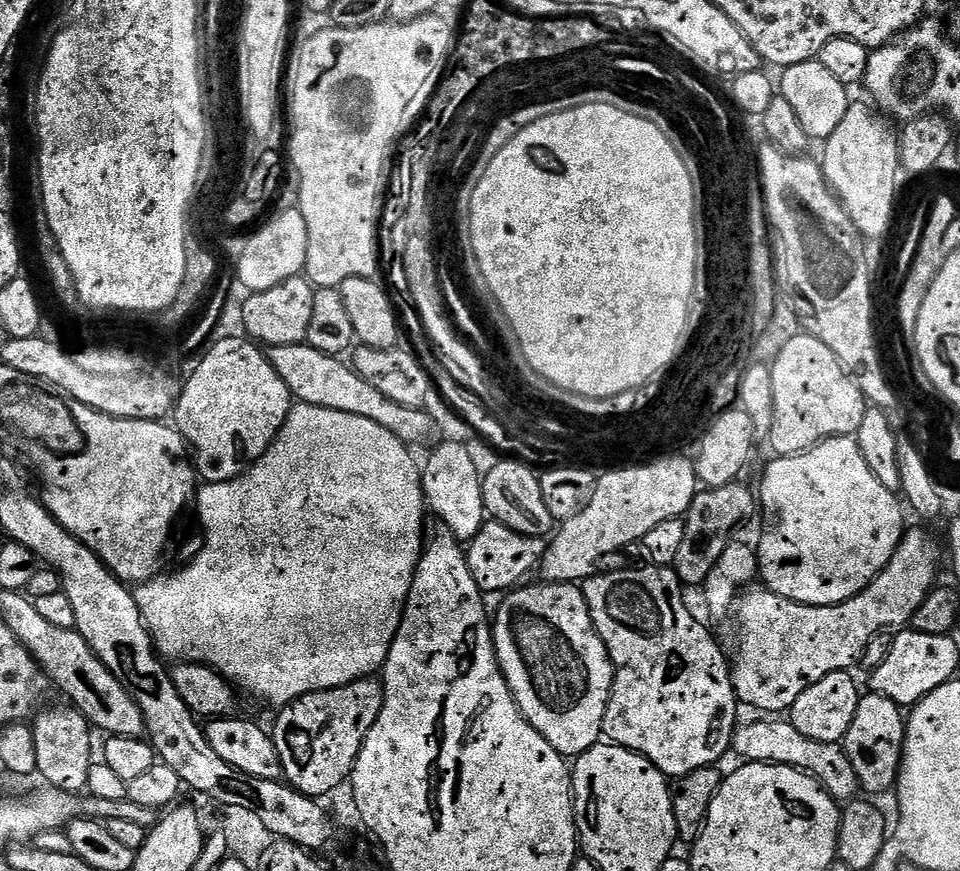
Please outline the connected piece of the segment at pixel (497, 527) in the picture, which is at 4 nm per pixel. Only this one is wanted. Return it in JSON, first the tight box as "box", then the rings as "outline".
{"box":[467,519,545,594],"outline":[[[489,519],[478,530],[478,534],[474,534],[474,538],[467,541],[468,569],[474,582],[478,582],[481,592],[504,594],[515,589],[523,581],[520,580],[523,576],[537,571],[543,559],[545,547],[545,541],[541,537],[518,534],[510,530],[510,526],[502,526],[498,521]]]}

